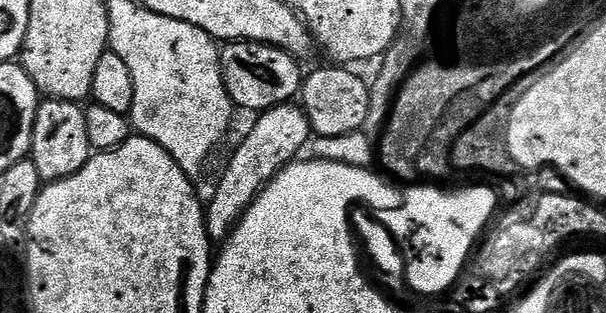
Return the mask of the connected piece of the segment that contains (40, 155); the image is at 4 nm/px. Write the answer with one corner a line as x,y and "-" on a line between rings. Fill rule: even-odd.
49,98
36,107
36,119
32,125
30,157
38,168
41,183
57,182
66,176
74,176
88,163
94,151
86,132
85,107
78,102

